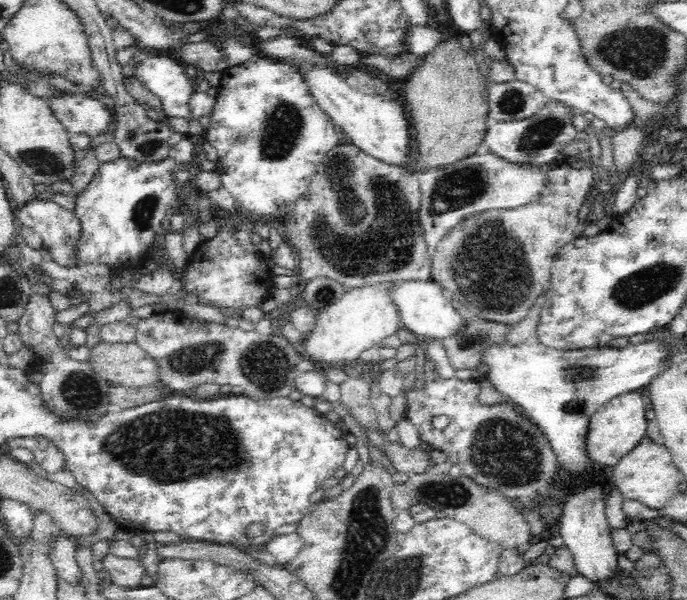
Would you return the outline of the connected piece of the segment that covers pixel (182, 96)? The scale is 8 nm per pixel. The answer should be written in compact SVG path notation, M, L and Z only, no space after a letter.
M148 52L148 56L136 64L132 74L148 92L160 96L166 118L180 116L188 122L194 120L190 98L196 92L196 86L188 82L186 64L178 58Z

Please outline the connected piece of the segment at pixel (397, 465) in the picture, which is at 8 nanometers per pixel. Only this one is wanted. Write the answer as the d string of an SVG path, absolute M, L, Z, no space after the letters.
M386 438L386 442L388 444L384 446L382 454L388 456L394 470L404 472L404 474L420 474L420 472L426 472L432 468L430 454L426 454L422 448L410 450L400 442L390 442L388 438Z

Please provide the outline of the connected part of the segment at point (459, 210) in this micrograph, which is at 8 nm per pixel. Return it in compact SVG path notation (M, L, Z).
M476 154L452 166L418 174L422 196L420 206L416 210L416 218L422 228L422 238L428 246L428 258L432 260L432 264L438 254L440 242L444 242L444 238L452 230L456 230L456 226L484 210L514 210L516 206L530 204L540 194L542 176L542 170L510 164L492 154Z

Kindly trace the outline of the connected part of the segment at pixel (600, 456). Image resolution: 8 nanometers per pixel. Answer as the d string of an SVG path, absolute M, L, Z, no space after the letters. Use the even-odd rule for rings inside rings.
M640 392L618 396L612 402L604 404L592 416L590 434L588 434L588 452L598 466L616 466L624 456L636 450L640 442L644 442L644 438L648 436L648 424L650 424L650 420L646 418L644 398L646 396L642 396Z

